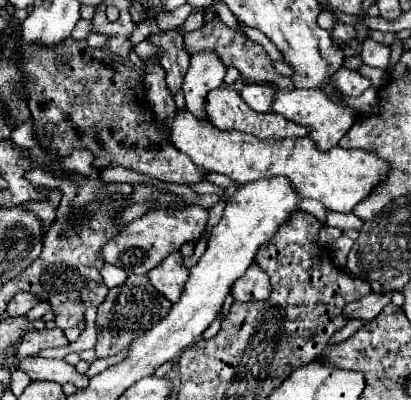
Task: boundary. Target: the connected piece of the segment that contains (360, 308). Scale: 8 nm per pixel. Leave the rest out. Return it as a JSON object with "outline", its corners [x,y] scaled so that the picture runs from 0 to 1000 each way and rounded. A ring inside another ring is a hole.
{"outline":[[[905,730],[891,745],[876,745],[866,755],[852,755],[837,770],[837,785],[842,785],[842,795],[881,795],[881,800],[900,805],[900,800],[910,800],[925,785],[925,775],[949,750],[954,750],[954,735],[929,735],[929,730],[915,735],[915,730]]]}

